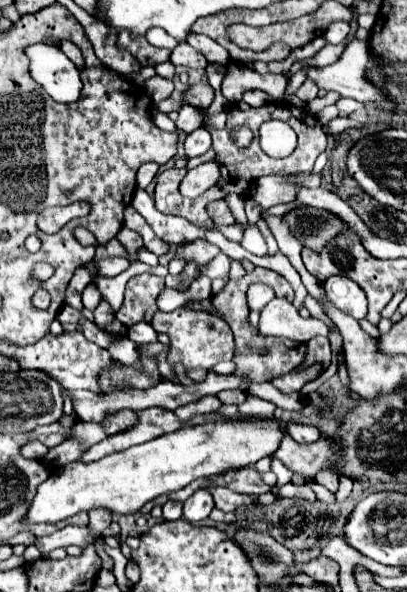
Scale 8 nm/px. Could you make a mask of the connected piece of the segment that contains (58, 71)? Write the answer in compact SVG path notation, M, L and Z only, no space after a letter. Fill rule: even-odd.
M32 45L26 49L30 57L30 73L48 95L58 103L74 103L80 99L82 81L78 67L52 45Z

